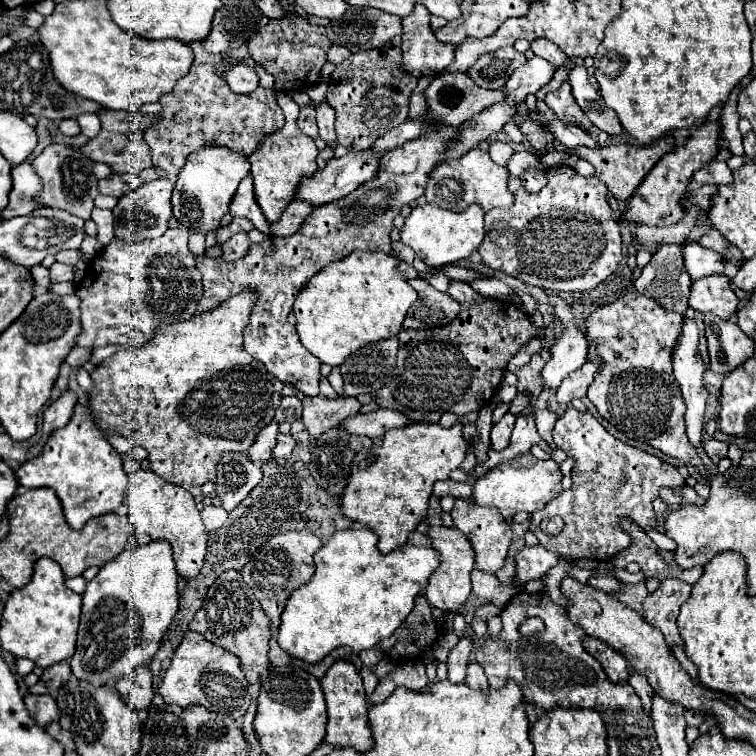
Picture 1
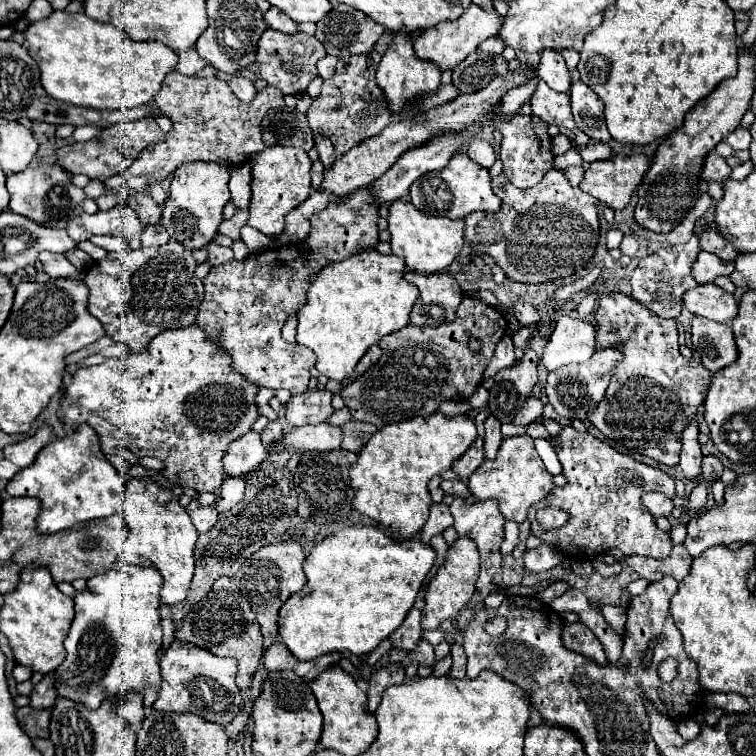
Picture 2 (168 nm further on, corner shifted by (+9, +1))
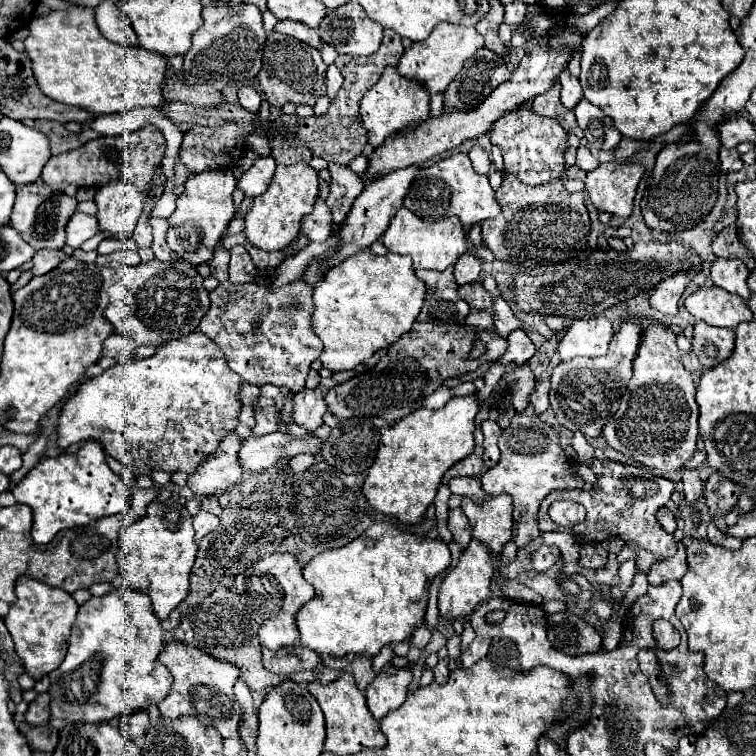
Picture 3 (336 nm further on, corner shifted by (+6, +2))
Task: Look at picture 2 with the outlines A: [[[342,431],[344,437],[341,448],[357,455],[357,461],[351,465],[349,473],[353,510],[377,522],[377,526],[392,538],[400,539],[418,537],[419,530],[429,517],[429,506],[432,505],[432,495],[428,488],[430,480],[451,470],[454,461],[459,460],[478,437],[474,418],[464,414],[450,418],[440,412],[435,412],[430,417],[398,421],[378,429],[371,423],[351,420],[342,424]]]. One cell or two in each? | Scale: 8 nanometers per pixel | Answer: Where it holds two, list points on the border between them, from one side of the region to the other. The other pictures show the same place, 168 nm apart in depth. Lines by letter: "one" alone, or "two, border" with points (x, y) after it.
A: two, border (377, 429), (365, 442), (356, 454)

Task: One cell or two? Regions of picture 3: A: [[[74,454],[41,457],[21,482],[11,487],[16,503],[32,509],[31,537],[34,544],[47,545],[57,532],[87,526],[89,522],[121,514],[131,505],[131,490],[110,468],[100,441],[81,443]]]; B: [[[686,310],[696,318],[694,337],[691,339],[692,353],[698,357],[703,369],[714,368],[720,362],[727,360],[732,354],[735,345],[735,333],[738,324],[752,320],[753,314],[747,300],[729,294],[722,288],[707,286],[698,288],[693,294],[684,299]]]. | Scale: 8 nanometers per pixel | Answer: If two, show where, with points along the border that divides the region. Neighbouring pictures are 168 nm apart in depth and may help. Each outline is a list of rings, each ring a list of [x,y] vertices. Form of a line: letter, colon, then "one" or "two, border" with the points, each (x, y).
A: one
B: two, border (695, 321), (703, 320), (711, 325), (733, 330)

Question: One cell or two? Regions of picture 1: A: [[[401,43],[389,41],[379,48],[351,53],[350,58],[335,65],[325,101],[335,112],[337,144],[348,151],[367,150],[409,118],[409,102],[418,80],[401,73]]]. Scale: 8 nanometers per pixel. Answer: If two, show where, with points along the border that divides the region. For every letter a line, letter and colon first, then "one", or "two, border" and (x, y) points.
A: one

